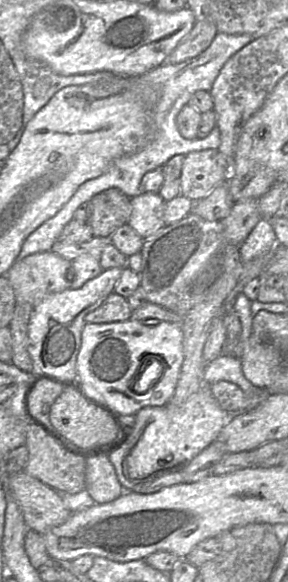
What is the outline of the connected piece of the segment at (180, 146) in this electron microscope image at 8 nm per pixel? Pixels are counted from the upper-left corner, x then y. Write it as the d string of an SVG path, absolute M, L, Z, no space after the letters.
M217 33L210 45L199 55L173 65L159 65L144 74L134 78L127 93L135 94L136 98L148 109L154 124L154 136L151 142L142 150L121 156L110 163L107 170L96 178L84 182L69 199L69 201L51 218L43 222L24 241L16 258L23 258L38 253L51 251L67 223L73 220L76 209L85 202L89 202L96 194L117 188L128 197L138 195L141 190L143 176L156 168L163 167L173 156L186 155L192 151L218 149L221 144L221 133L216 125L203 138L187 139L181 136L176 125L176 118L183 106L189 103L191 96L198 90L210 91L212 85L225 62L246 44L254 40L247 34Z

